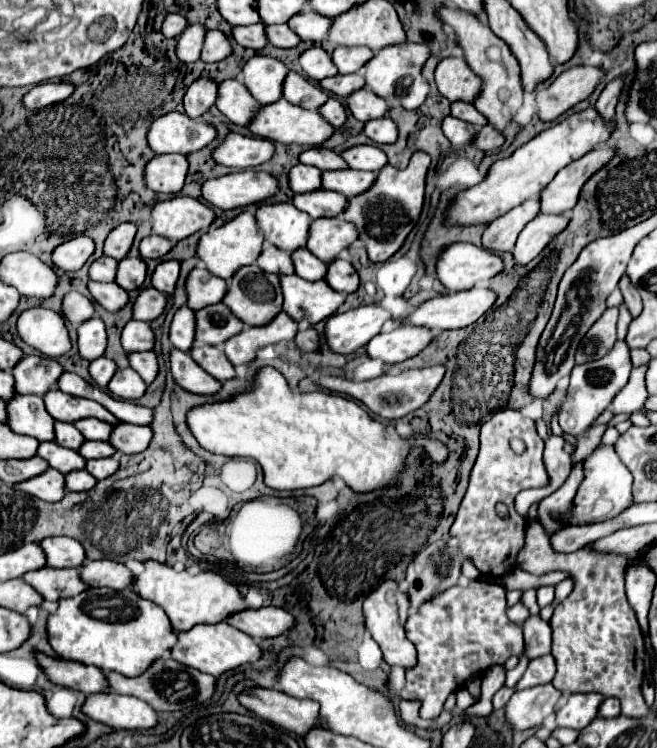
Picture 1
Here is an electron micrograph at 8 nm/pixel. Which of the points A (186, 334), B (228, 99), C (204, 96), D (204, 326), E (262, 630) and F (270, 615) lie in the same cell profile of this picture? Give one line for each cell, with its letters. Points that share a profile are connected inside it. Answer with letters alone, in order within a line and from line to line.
A
B
C
D
E F

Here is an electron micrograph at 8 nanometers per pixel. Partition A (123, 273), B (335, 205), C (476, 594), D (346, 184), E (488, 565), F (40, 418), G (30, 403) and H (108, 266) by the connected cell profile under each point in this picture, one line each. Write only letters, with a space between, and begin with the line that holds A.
A
B
C
D
E
F G
H

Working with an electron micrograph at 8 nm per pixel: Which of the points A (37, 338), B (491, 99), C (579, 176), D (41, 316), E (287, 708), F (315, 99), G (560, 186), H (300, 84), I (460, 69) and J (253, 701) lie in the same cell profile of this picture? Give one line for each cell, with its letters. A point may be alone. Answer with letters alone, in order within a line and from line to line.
A D
B
C G
E J
F H
I

